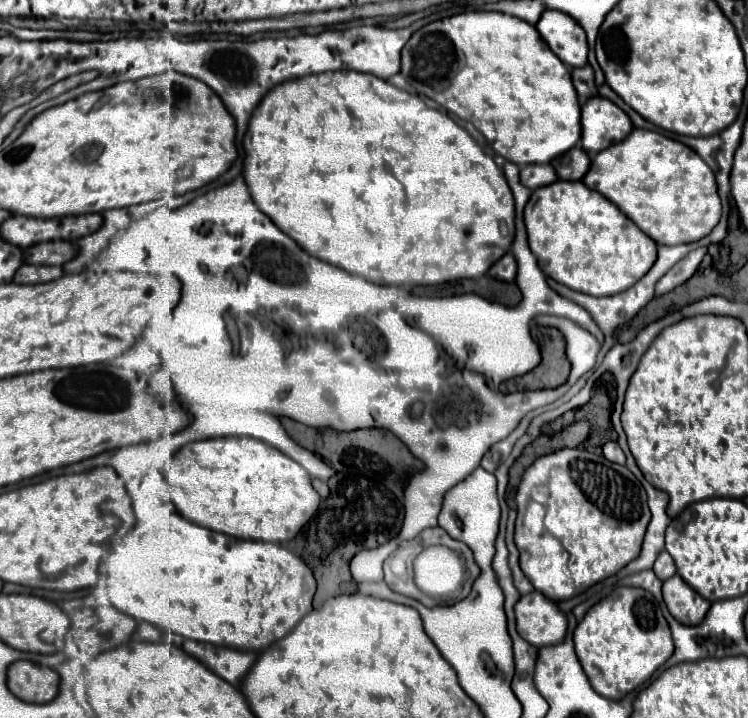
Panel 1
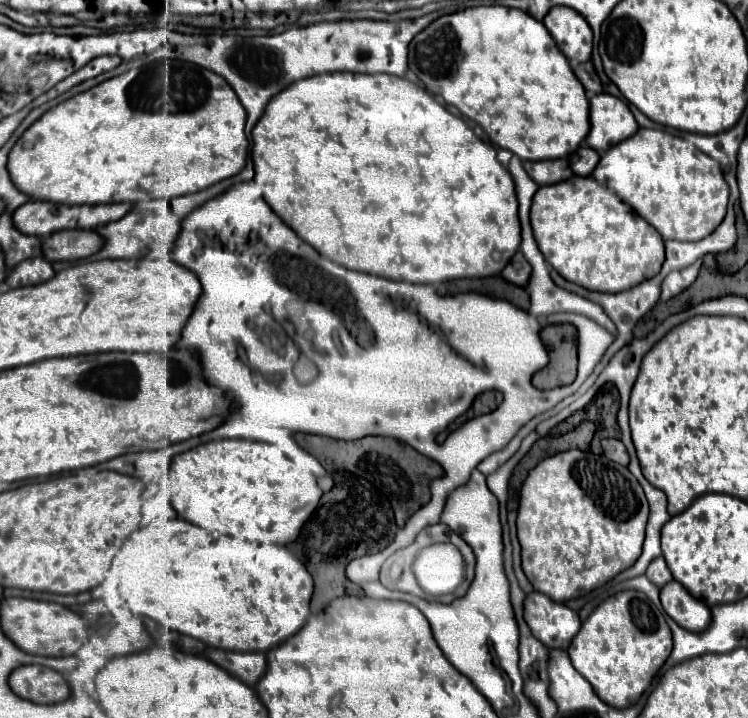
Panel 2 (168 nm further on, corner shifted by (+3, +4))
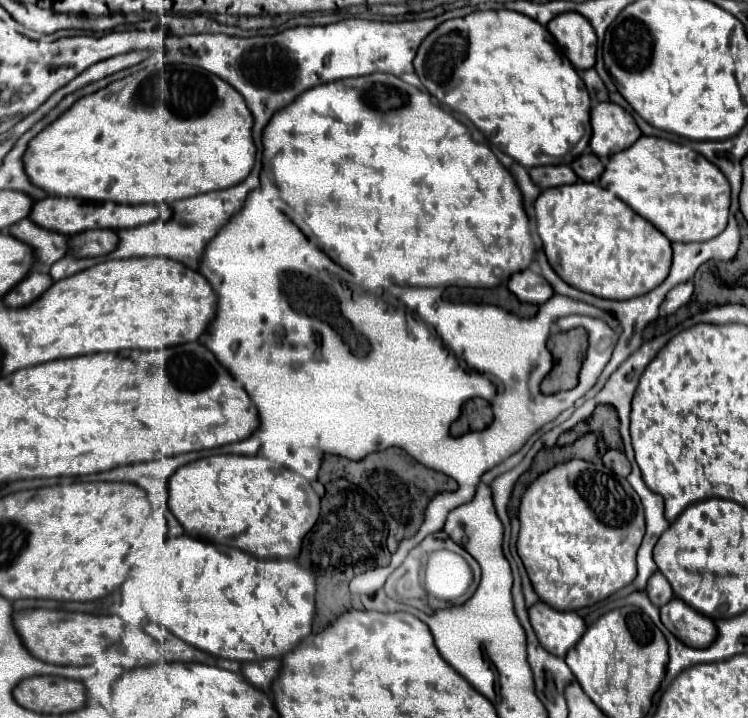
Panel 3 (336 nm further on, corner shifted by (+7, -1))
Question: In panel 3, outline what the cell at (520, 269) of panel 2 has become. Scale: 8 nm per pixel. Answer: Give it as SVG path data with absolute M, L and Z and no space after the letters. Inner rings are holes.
M526 269L526 273L516 273L514 277L510 277L508 289L520 301L534 303L534 305L542 305L554 295L554 289L550 287L550 283L542 275L534 273L530 269Z

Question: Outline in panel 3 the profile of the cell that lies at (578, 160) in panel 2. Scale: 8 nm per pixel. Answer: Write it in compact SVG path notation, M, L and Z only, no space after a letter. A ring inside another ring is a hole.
M586 151L586 153L582 153L578 159L574 159L570 167L578 173L578 177L580 177L582 181L598 181L600 175L604 173L604 163L602 163L602 159L598 159L598 157L596 157L594 153L590 153L590 151Z

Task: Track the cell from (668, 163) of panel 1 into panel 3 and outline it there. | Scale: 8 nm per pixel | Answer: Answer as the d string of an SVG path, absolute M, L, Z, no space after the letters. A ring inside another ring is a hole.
M642 135L632 147L608 159L606 173L602 173L598 183L658 227L672 243L708 241L728 225L728 179L706 157L668 139Z

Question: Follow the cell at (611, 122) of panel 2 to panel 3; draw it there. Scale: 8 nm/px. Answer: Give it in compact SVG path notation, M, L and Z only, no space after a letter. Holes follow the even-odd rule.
M598 103L592 109L592 139L590 149L606 159L628 149L640 139L640 129L632 115L616 103Z

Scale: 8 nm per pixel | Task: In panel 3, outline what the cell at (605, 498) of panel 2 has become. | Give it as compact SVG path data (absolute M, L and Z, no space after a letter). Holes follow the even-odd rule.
M572 459L540 475L520 503L518 555L538 597L558 611L576 611L594 605L636 577L636 551L644 537L644 509L630 483L602 463Z

